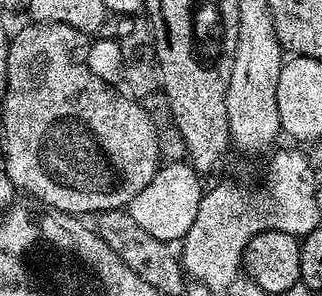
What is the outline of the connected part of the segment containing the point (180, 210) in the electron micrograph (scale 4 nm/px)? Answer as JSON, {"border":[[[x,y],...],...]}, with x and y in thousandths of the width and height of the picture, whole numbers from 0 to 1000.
{"border":[[[528,547],[519,561],[494,564],[491,584],[410,669],[398,696],[413,736],[444,774],[460,777],[475,804],[512,811],[519,818],[562,814],[578,780],[596,764],[609,740],[609,709],[621,696],[621,669],[634,645],[634,622],[624,622],[618,584],[578,547]]]}

